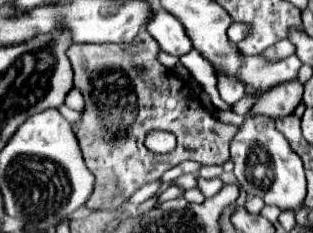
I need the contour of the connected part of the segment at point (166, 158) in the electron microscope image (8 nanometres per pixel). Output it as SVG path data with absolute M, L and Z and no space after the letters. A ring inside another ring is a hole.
M142 32L142 38L146 38L146 40L140 40L140 48L136 48L136 50L132 50L134 46L126 46L126 44L124 46L122 44L118 44L118 46L116 44L72 44L66 52L66 56L72 64L72 70L74 70L74 86L84 94L84 100L86 100L86 110L82 114L82 122L74 124L74 132L80 140L84 162L96 178L94 192L90 194L90 198L86 202L86 206L92 210L118 208L138 188L142 188L144 184L148 184L152 180L158 180L166 170L178 166L184 160L196 160L200 164L222 166L230 158L228 144L234 138L234 134L238 132L236 126L220 122L208 108L202 106L198 96L194 96L190 92L190 86L186 86L186 82L180 76L176 76L172 70L164 68L158 62L160 48L148 32ZM134 64L142 64L144 70L138 72L138 68L134 68ZM154 128L176 134L178 146L174 152L152 154L146 150L144 138L146 138L148 130L154 130Z

